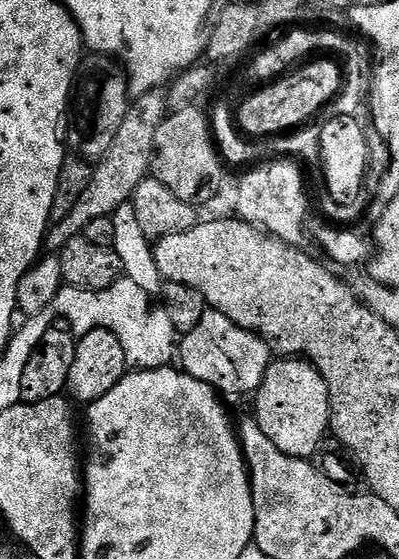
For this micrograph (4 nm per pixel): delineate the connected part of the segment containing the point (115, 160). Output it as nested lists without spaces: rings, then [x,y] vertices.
[[[163,89],[141,94],[129,105],[126,120],[122,120],[122,128],[118,128],[118,136],[114,136],[114,144],[110,144],[110,152],[106,152],[106,156],[95,163],[86,192],[82,192],[78,204],[70,208],[70,216],[66,216],[66,220],[55,223],[49,229],[46,235],[49,251],[63,250],[71,238],[83,235],[86,224],[111,218],[115,210],[131,203],[132,193],[136,191],[138,184],[142,184],[142,180],[149,177],[154,156],[154,135],[158,133],[168,107],[168,99]]]

